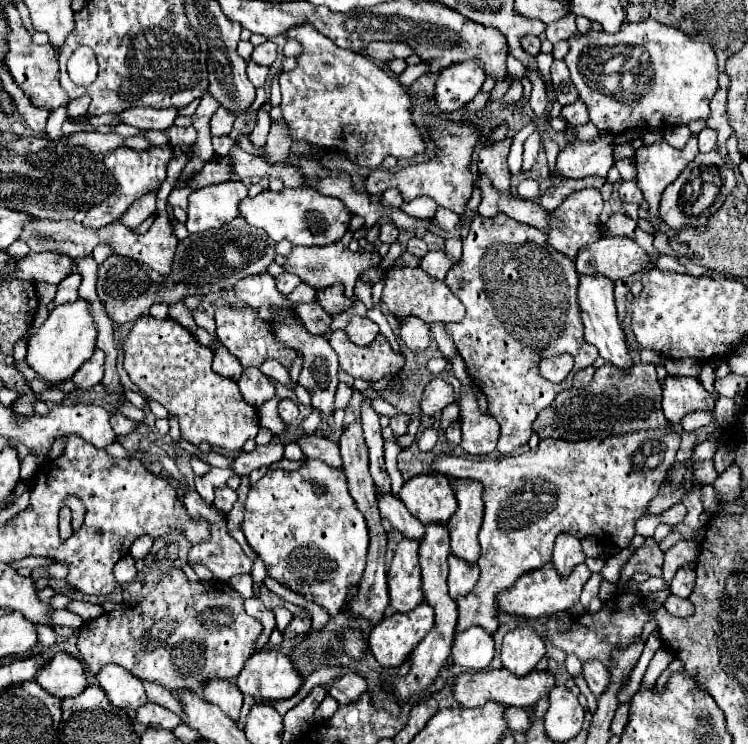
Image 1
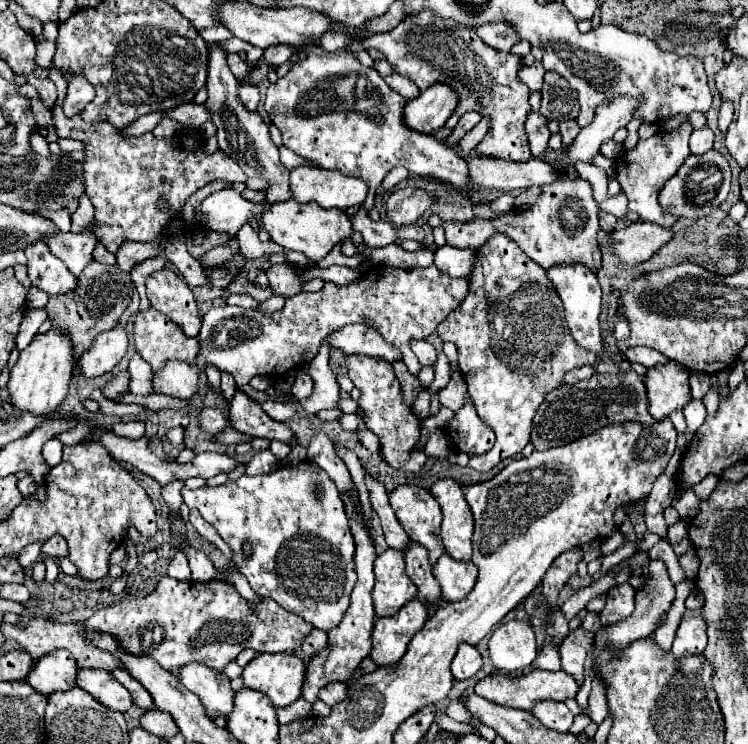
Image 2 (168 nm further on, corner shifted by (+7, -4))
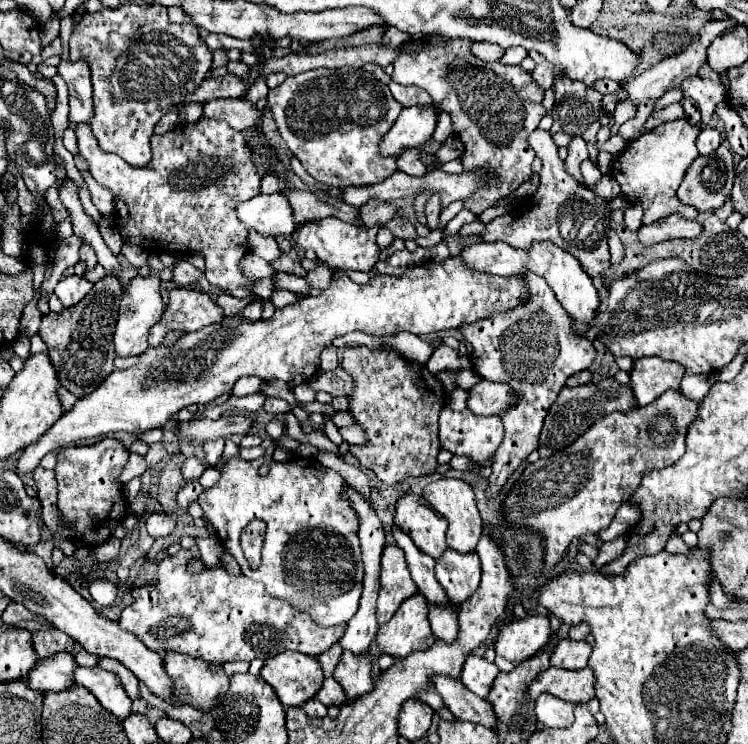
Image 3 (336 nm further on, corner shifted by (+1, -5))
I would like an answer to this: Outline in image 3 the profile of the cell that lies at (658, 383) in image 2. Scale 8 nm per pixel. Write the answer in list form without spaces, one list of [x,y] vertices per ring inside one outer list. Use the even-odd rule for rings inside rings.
[[[655,356],[635,360],[635,368],[631,370],[631,388],[635,392],[637,404],[647,406],[647,404],[655,402],[665,390],[679,390],[683,374],[685,374],[685,368],[677,362],[671,362],[671,360],[663,360],[663,358],[655,358]]]

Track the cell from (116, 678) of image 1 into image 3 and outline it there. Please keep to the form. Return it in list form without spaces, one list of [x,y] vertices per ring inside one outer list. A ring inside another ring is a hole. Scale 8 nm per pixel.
[[[79,666],[75,670],[75,682],[93,692],[99,698],[99,704],[111,714],[119,716],[119,720],[125,720],[131,714],[131,698],[127,696],[125,688],[121,686],[121,680],[113,672],[107,672],[99,666]]]

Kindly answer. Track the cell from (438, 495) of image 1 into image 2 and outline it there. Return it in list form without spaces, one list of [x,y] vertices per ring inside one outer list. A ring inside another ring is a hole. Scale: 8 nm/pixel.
[[[401,485],[389,493],[389,503],[411,541],[423,545],[429,551],[429,561],[437,563],[445,549],[439,535],[443,515],[433,495],[423,487]]]

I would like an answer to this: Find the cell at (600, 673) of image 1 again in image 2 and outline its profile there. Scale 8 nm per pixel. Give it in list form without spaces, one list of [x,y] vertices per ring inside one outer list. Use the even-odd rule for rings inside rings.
[[[579,627],[569,631],[569,635],[561,643],[561,649],[559,649],[561,669],[569,673],[577,683],[583,683],[583,663],[591,641],[593,641],[593,633]]]

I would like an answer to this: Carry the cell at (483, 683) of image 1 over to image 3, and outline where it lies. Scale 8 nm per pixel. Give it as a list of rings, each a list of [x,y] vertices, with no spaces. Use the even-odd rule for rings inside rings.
[[[551,666],[549,670],[543,670],[541,674],[537,674],[537,678],[529,684],[527,696],[535,700],[543,692],[547,692],[565,702],[581,704],[581,702],[589,702],[595,696],[593,682],[595,682],[595,676],[591,668],[559,670]]]

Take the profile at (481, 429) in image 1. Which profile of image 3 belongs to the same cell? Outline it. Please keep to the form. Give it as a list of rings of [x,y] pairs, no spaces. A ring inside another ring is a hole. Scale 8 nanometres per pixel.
[[[445,406],[439,416],[439,440],[441,446],[451,450],[453,454],[465,454],[477,462],[485,462],[495,454],[503,440],[503,422],[499,416],[477,416],[471,410],[455,412]]]

